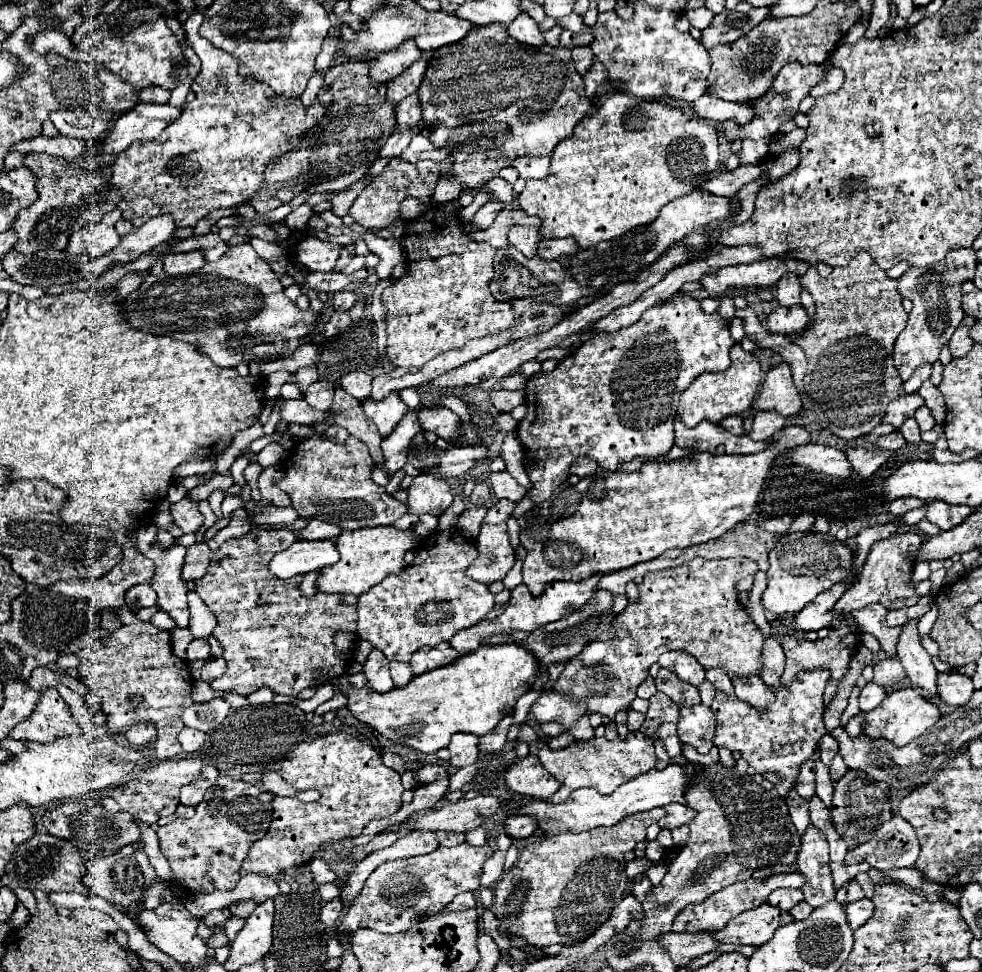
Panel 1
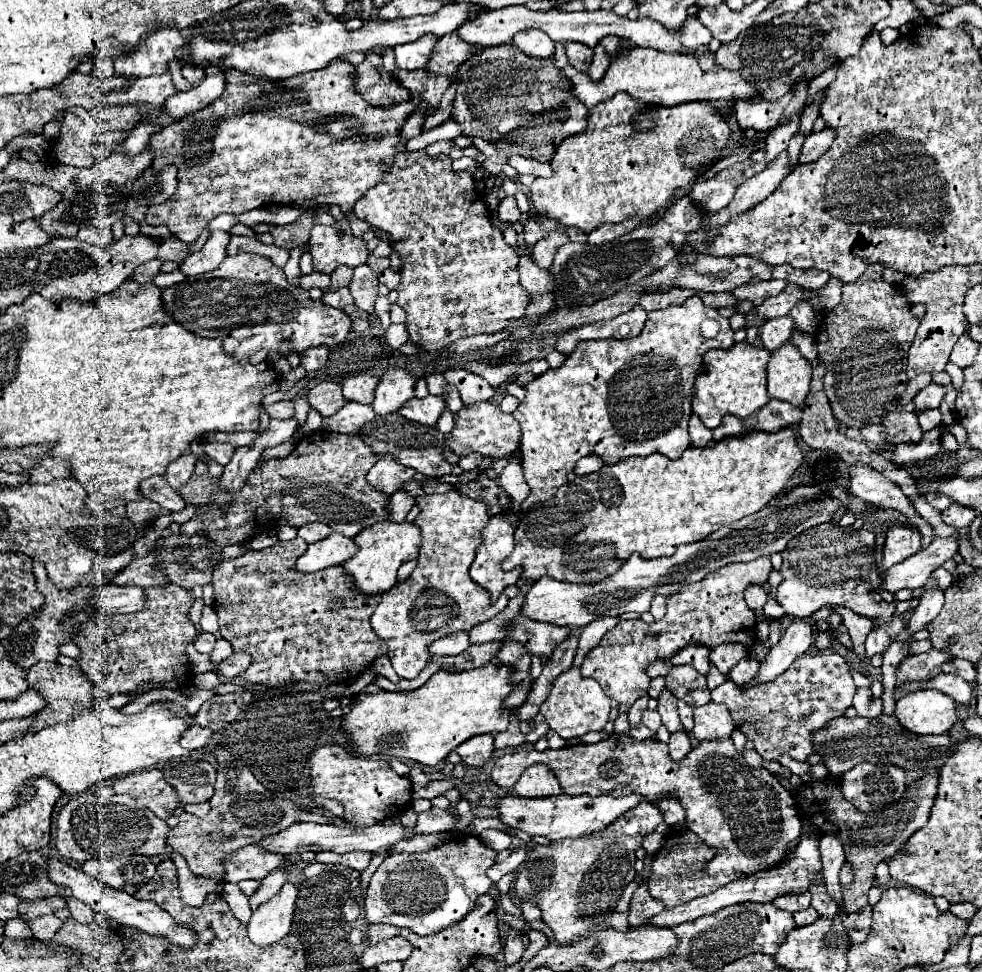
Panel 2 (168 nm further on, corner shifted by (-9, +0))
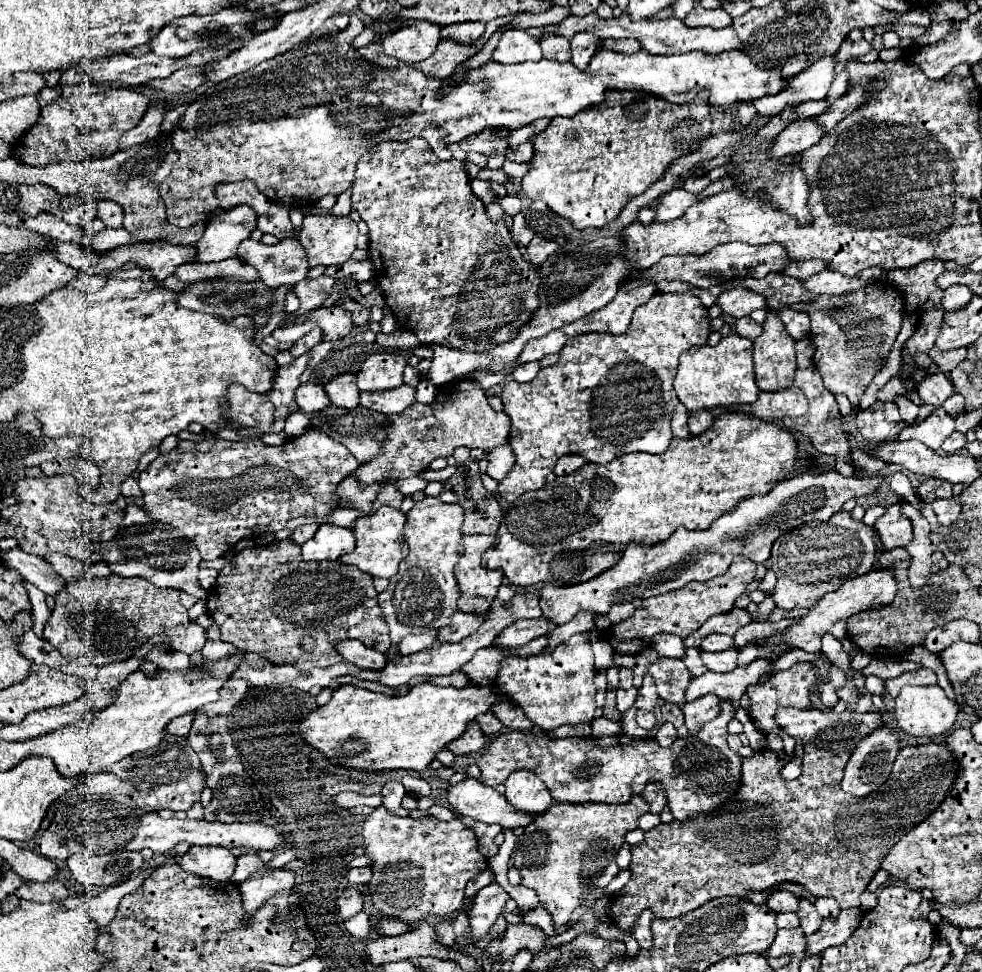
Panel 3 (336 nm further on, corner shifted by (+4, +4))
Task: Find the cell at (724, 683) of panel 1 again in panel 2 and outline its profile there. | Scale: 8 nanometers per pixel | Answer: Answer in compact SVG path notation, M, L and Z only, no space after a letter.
M718 646L716 650L710 650L710 662L724 674L728 676L730 670L734 668L736 662L746 658L748 652L744 646Z

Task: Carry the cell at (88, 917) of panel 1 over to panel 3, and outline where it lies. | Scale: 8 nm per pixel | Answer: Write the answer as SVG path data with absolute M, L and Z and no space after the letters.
M51 878L49 882L23 882L15 894L19 898L39 900L39 902L59 902L69 896L67 888L59 878Z

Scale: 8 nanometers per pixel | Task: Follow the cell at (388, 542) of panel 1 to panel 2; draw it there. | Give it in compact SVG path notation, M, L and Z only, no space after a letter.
M378 522L376 526L366 528L364 532L360 532L354 538L358 552L344 562L344 570L346 576L350 576L352 584L362 592L362 594L384 594L386 590L390 590L396 584L396 572L400 568L402 562L406 560L414 560L420 554L420 542L422 542L422 534L420 528L412 522Z

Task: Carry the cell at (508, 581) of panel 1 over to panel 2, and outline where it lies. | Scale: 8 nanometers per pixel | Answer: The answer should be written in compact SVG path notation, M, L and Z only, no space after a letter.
M519 588L518 592L517 597L510 599L507 607L494 620L488 620L488 622L484 622L480 626L474 626L470 630L470 640L472 640L472 644L484 644L484 642L490 642L490 640L512 638L512 640L518 640L518 642L526 644L530 654L540 656L540 658L550 658L552 650L556 646L560 646L566 638L572 636L574 628L570 628L570 626L556 626L556 624L550 624L550 622L534 622L534 620L528 620L528 618L520 618L519 611L523 605L525 593L521 588Z

